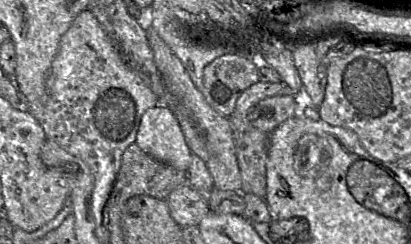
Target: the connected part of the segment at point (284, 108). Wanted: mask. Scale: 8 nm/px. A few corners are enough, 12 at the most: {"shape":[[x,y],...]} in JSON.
{"shape":[[294,94],[265,98],[248,113],[258,130],[271,133],[298,114]]}

